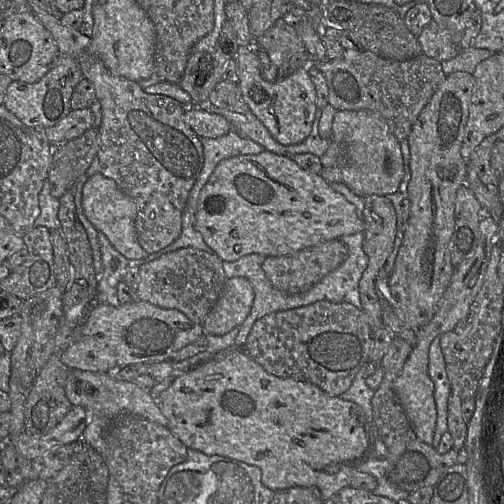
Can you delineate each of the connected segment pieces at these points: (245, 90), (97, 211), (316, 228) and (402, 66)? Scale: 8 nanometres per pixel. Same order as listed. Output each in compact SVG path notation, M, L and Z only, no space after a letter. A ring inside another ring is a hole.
M239 46L234 59L237 63L237 85L250 111L281 145L303 142L311 132L317 109L315 87L307 73L307 66L298 68L285 78L269 82L260 75L260 60L256 49Z
M102 173L88 177L83 186L82 205L91 224L97 231L102 232L112 246L125 258L141 259L148 255L140 246L136 235L136 203L121 191L114 180L105 177Z
M265 150L256 155L236 156L222 160L218 163L200 192L196 209L195 229L202 235L205 244L220 258L221 261L235 262L241 257L249 254L260 254L265 257L281 257L325 242L340 240L343 236L364 232L365 223L363 219L358 217L354 205L349 203L341 194L334 191L329 183L319 174L303 170L289 157L274 154Z
M344 49L339 58L311 64L325 77L329 105L336 111L367 110L378 114L399 142L407 139L419 114L446 77L441 62L423 53L409 60L397 61L364 49Z

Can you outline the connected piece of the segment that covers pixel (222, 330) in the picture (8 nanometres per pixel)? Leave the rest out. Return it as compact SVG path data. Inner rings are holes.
M226 279L217 302L204 319L203 334L223 336L240 327L251 311L253 300L254 291L247 279Z

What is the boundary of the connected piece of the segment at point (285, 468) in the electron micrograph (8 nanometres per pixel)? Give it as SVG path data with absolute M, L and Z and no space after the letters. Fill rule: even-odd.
M244 350L230 354L221 360L210 360L201 363L188 371L178 373L171 385L161 393L157 402L163 415L168 419L167 428L187 448L198 450L208 456L223 456L257 466L261 470L263 485L274 492L291 487L316 487L324 501L330 499L331 496L341 489L350 487L349 470L356 469L366 458L369 451L373 448L373 440L375 438L373 420L369 423L369 417L357 404L343 400L339 396L331 396L309 382L272 375L255 362Z

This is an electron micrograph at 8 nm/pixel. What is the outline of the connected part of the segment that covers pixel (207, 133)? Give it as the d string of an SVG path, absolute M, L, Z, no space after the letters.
M186 107L184 120L199 138L221 137L232 128L223 116L194 108Z

